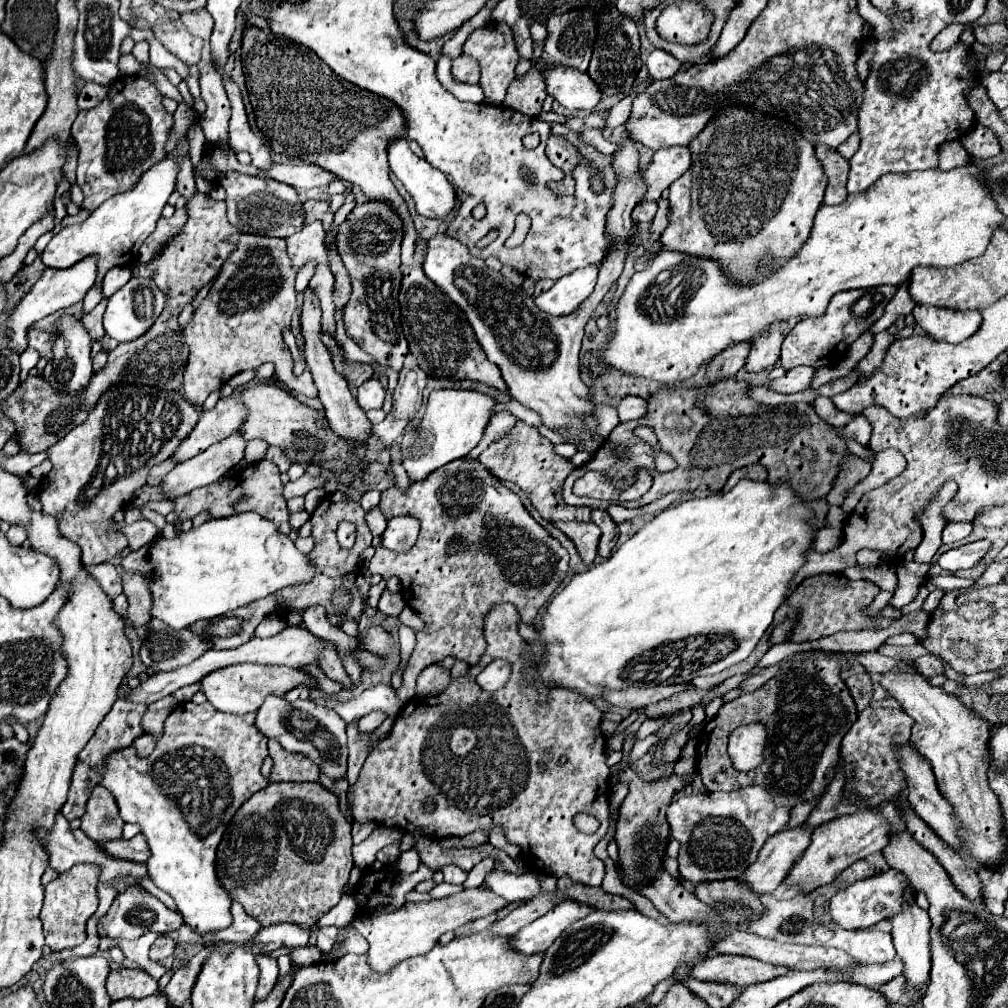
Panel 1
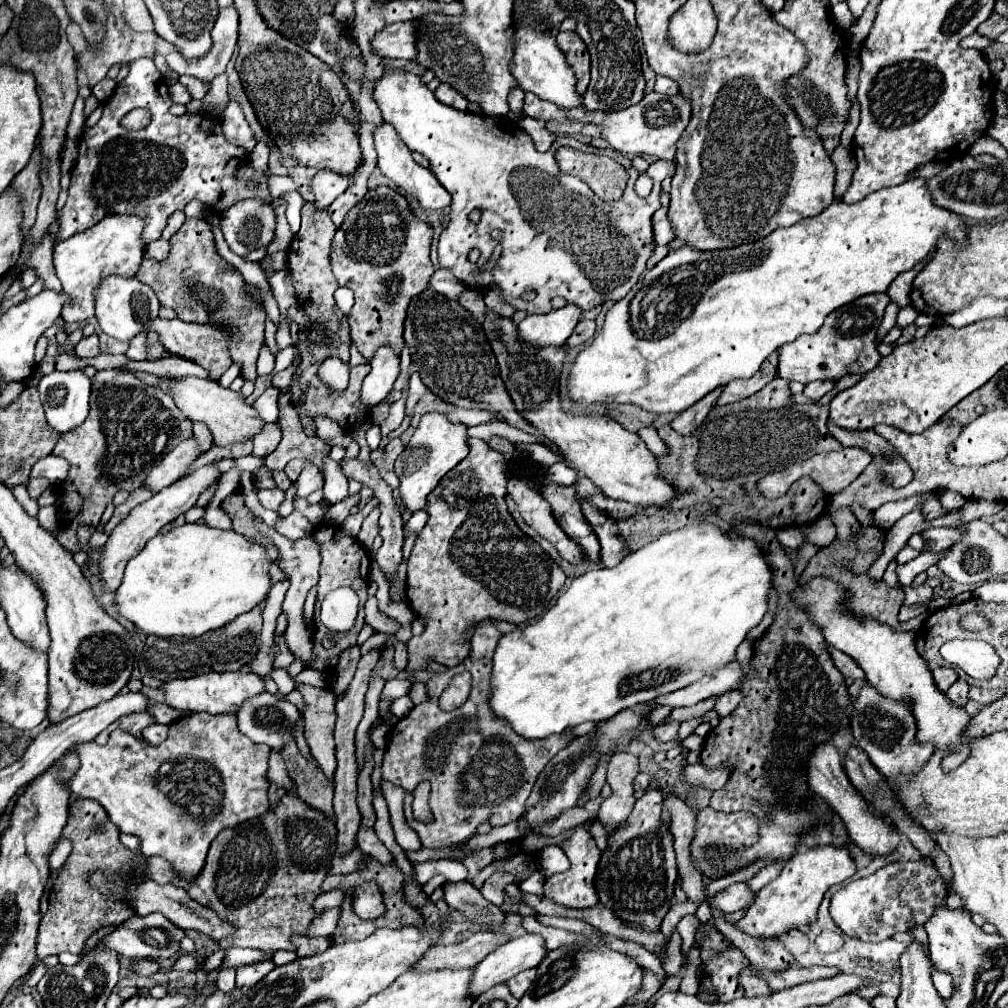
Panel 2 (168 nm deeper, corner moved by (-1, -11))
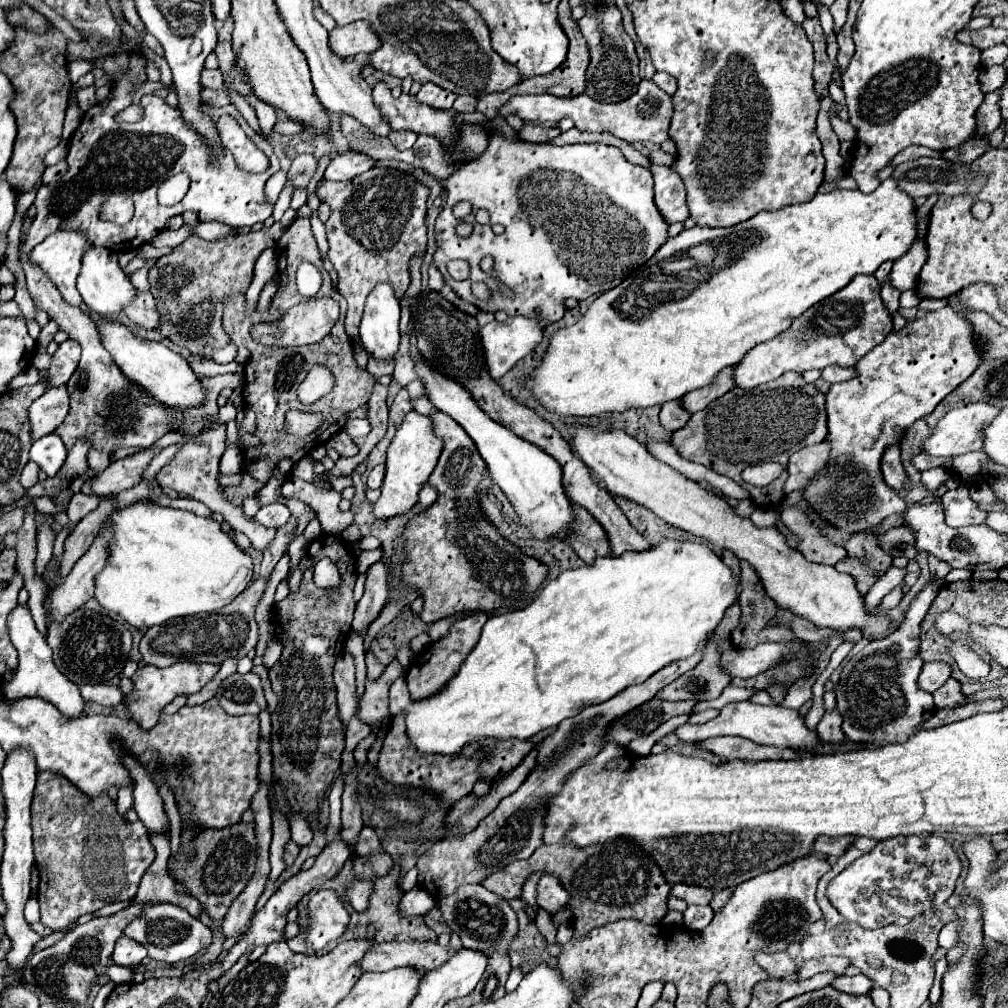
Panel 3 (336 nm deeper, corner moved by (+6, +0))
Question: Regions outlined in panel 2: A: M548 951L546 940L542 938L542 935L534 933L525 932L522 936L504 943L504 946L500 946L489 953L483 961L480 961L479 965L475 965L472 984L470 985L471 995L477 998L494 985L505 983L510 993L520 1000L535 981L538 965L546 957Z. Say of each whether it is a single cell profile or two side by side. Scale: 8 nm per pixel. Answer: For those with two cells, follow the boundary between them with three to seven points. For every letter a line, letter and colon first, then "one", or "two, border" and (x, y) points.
A: two, border (536, 968), (530, 967), (520, 971), (504, 982)

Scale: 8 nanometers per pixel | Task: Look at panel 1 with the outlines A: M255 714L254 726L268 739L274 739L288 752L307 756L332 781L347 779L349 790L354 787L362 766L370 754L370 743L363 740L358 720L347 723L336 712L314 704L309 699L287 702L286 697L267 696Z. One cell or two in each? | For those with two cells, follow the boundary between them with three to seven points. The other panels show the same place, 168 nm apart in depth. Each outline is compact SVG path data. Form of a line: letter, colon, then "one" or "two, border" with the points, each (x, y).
A: two, border (348, 723), (345, 727), (347, 748), (345, 777)

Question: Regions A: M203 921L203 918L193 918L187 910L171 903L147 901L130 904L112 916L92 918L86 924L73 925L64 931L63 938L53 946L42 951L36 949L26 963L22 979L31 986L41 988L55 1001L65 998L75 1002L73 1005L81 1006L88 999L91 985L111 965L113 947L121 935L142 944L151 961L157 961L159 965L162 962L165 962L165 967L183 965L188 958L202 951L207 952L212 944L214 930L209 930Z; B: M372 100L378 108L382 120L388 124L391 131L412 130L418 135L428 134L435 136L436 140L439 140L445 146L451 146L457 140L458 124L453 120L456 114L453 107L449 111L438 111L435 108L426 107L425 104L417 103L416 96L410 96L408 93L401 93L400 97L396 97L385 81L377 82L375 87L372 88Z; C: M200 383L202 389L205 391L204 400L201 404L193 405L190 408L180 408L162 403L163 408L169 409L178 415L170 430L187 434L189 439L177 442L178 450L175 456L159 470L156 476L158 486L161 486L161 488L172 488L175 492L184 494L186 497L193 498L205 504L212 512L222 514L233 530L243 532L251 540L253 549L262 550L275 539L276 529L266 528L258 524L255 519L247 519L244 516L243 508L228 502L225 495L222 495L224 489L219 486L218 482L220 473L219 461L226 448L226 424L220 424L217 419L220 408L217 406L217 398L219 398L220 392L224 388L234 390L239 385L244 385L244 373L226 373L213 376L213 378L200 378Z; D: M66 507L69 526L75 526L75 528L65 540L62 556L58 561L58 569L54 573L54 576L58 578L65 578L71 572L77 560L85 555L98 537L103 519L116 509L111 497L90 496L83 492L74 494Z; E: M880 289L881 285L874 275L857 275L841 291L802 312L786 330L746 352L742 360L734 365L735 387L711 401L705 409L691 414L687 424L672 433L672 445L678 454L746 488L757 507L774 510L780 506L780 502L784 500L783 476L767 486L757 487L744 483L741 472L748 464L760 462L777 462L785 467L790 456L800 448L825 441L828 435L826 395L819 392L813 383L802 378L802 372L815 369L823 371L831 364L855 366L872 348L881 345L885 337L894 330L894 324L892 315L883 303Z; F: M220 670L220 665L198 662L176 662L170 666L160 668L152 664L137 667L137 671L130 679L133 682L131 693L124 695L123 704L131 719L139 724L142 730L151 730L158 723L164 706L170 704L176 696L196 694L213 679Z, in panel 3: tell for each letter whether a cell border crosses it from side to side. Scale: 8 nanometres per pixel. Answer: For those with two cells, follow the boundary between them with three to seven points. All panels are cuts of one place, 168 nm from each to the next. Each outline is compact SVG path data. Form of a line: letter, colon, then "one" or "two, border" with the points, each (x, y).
A: two, border (155, 902), (133, 919), (124, 928), (123, 934)
B: one
C: one
D: two, border (103, 498), (89, 512), (75, 526)
E: two, border (801, 373), (787, 370), (776, 378), (747, 390), (735, 386)
F: one

